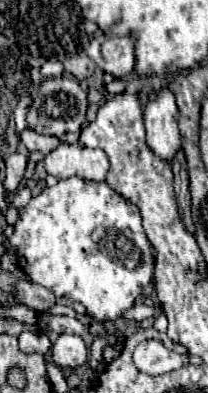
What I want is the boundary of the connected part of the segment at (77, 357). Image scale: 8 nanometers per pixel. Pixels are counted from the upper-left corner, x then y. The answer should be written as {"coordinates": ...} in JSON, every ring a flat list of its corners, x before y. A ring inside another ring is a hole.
{"coordinates":[[62,334,52,346,52,360,60,368,78,368,88,360,88,348,80,336]]}

